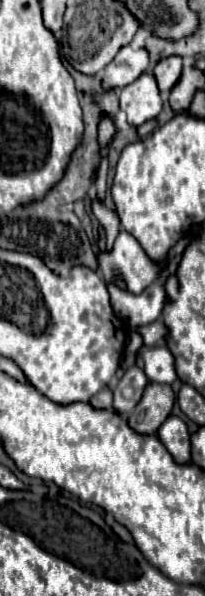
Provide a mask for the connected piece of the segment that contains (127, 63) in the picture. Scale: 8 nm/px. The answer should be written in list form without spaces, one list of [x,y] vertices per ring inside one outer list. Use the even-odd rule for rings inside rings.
[[[123,46],[113,62],[103,70],[103,86],[105,88],[123,88],[139,78],[149,66],[147,48],[131,48]]]

